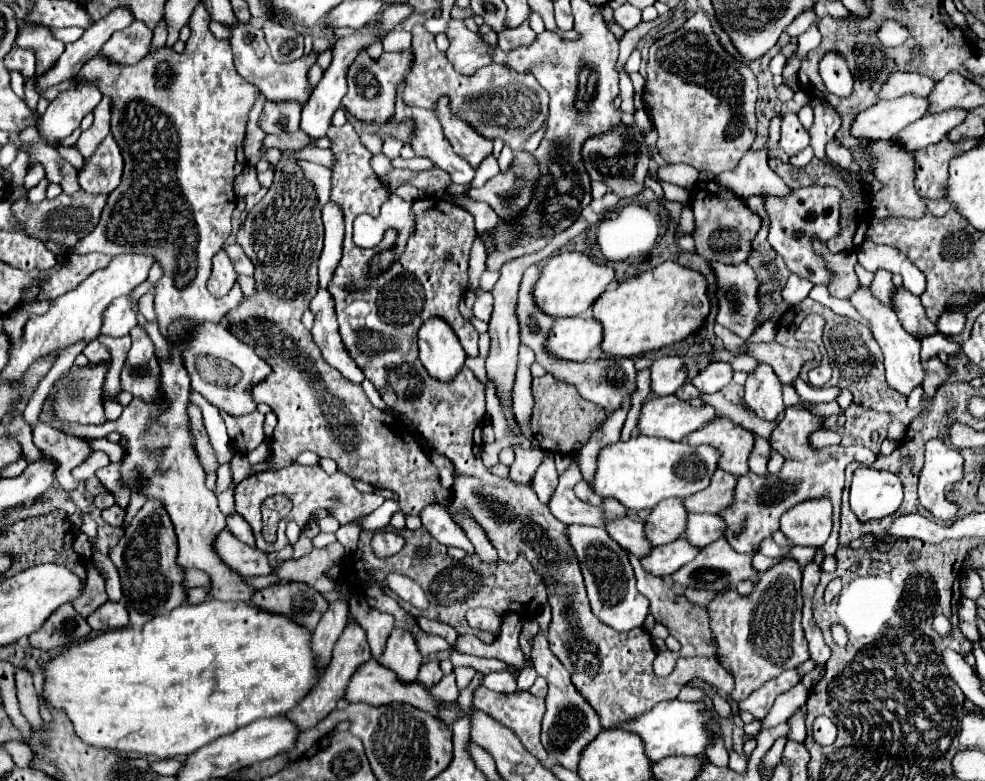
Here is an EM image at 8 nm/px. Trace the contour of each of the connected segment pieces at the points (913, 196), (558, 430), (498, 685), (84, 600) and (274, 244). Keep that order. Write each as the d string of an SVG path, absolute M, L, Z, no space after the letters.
M869 142L865 146L869 154L869 164L877 180L881 180L885 186L875 192L875 198L871 200L871 210L875 218L889 218L889 216L905 216L905 218L921 218L927 214L927 208L921 200L921 196L915 192L915 164L913 164L913 154L899 148L895 142Z
M545 374L541 378L533 378L533 396L535 396L535 406L533 406L533 436L539 440L543 450L549 452L559 452L559 454L575 454L583 448L583 444L591 438L591 432L605 420L605 410L599 404L589 404L579 396L579 392L563 382L557 380L551 374Z
M493 672L493 674L487 674L483 678L481 686L495 690L495 692L509 694L509 692L515 692L515 676L509 672Z
M85 568L87 570L87 582L85 582L85 592L73 602L75 610L81 616L89 616L95 612L103 602L107 602L107 592L105 592L105 580L95 568Z
M301 130L293 134L279 134L279 136L267 136L263 140L269 148L279 148L281 160L275 164L273 172L273 184L267 190L265 198L257 202L249 214L247 220L243 220L239 232L237 232L237 244L243 246L245 252L251 252L251 262L255 266L255 296L245 298L237 308L225 314L225 322L233 336L237 336L241 342L253 346L253 350L265 358L267 364L271 364L269 378L261 380L261 384L253 384L251 396L259 404L269 404L271 410L277 414L279 422L275 428L275 436L271 440L271 460L273 470L279 470L283 466L289 466L295 462L295 458L303 450L311 450L321 458L331 458L337 462L337 470L345 472L353 480L367 482L375 488L387 488L393 490L401 500L401 510L405 514L419 516L423 508L429 504L443 504L445 508L453 502L451 488L441 486L441 478L433 462L429 460L427 452L421 448L421 444L415 440L415 436L405 428L405 434L397 430L397 420L393 414L377 410L369 398L365 396L361 386L351 384L345 380L335 368L331 368L319 352L319 346L313 342L311 332L305 330L301 316L309 308L311 298L317 292L317 260L323 248L323 222L321 222L321 208L319 198L313 190L313 186L305 180L303 170L297 164L295 150L313 146L313 140L305 136Z

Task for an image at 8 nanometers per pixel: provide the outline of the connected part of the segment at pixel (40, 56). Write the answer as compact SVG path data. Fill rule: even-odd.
M35 26L35 28L25 28L19 36L17 36L17 46L21 48L33 48L35 56L37 56L37 72L47 72L57 58L61 56L65 44L61 40L55 40L55 36L51 34L49 28L43 26Z

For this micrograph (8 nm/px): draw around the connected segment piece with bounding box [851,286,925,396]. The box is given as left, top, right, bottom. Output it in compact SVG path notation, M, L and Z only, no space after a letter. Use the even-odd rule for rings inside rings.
M861 286L853 296L851 296L851 302L853 306L859 310L861 316L865 316L869 322L871 322L871 328L873 328L873 338L879 342L881 350L883 350L883 356L885 356L885 370L887 370L887 382L891 388L895 388L897 392L901 392L903 396L909 396L917 386L923 386L923 380L925 380L925 368L921 364L921 356L919 356L919 350L921 350L921 344L915 340L913 334L905 332L897 314L883 306L879 300L875 300L869 292L869 288Z

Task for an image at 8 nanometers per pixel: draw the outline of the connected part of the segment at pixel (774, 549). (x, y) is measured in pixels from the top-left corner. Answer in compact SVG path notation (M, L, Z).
M771 536L765 538L765 540L761 540L761 544L759 544L759 552L765 554L765 556L771 556L771 558L781 558L781 556L783 556L783 548L777 546L777 544L773 542Z

